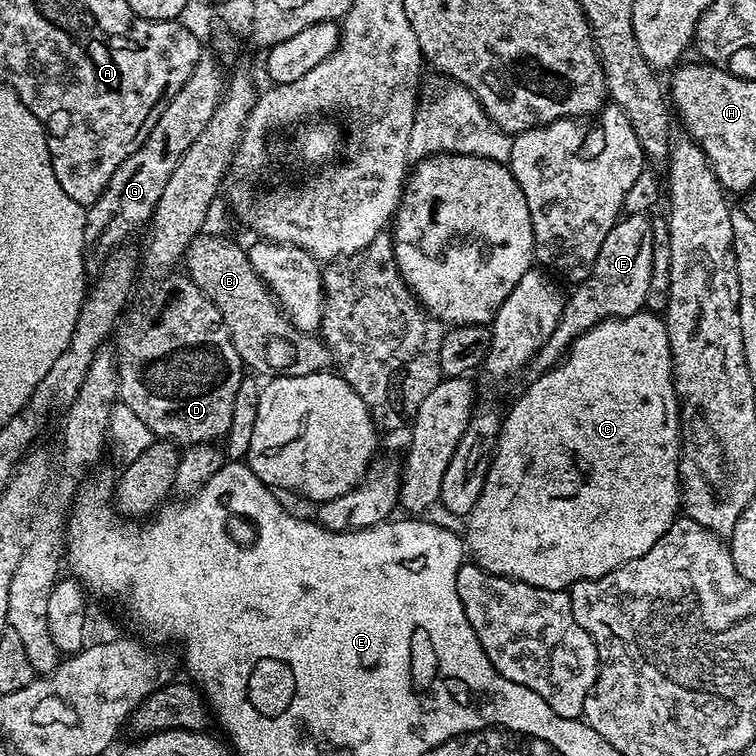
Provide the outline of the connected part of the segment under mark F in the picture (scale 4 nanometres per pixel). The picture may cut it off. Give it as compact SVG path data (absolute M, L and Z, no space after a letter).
M625 215L606 234L602 250L594 262L592 272L585 280L575 285L576 293L567 297L561 318L550 334L549 340L536 352L534 367L537 373L555 368L564 358L573 340L577 340L586 330L599 324L601 320L623 318L641 311L649 289L651 276L651 222L647 215Z

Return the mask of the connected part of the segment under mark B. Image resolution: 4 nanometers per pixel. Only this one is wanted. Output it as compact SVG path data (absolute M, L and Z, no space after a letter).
M201 234L190 242L182 257L188 279L218 306L222 322L238 350L245 369L265 372L271 378L281 374L314 374L333 363L332 351L319 335L300 332L289 321L267 282L250 266L247 251L220 236Z

